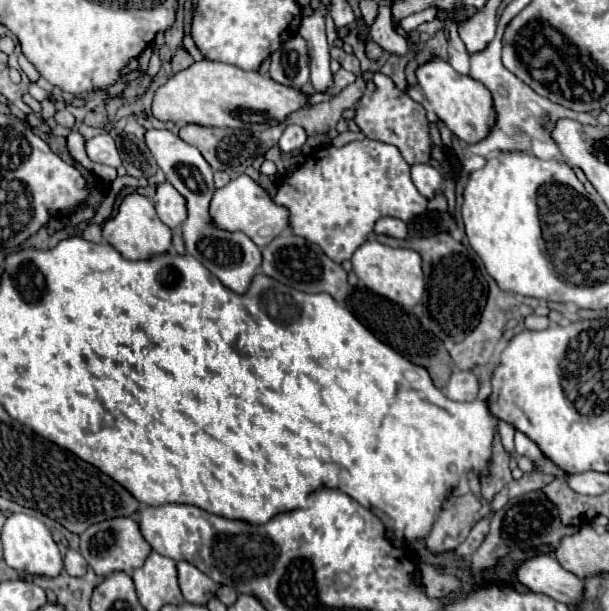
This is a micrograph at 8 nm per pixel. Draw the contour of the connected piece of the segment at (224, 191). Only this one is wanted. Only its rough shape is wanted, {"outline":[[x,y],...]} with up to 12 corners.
{"outline":[[247,175],[215,191],[211,225],[267,247],[289,211]]}

